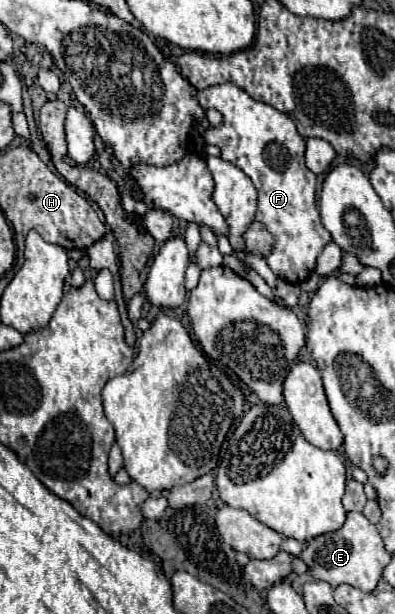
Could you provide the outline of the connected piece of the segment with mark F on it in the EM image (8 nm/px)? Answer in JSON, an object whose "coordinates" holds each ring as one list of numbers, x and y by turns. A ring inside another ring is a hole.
{"coordinates":[[220,84,206,88,198,94,198,102,204,110,214,108,222,114,224,122,222,126,208,126,202,134,202,138,208,144,214,144,220,148,220,158,238,166,256,186,258,190,258,212,256,220,264,224,264,228,272,234,274,246,272,250,264,256,266,264,272,268,272,272,290,284,302,284,316,268,316,258,324,250,326,244,330,244,330,234,322,228,320,224,320,212,316,206,316,174,308,170,304,164,304,150,306,150,306,140,298,134,296,124,284,114,278,112,276,108,252,100,244,90,236,88,234,84]]}

